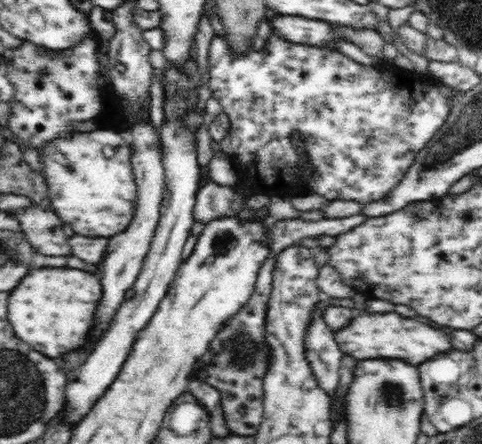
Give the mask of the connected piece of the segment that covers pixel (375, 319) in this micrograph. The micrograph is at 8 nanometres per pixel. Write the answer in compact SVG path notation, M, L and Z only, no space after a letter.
M397 311L367 312L364 315L357 312L355 318L345 328L341 328L337 332L333 331L333 337L343 354L349 354L358 361L367 360L367 358L389 358L389 360L397 358L397 360L405 360L413 366L419 366L421 362L451 350L451 340L447 338L447 334L443 334L427 324L421 324L413 318L403 318Z

